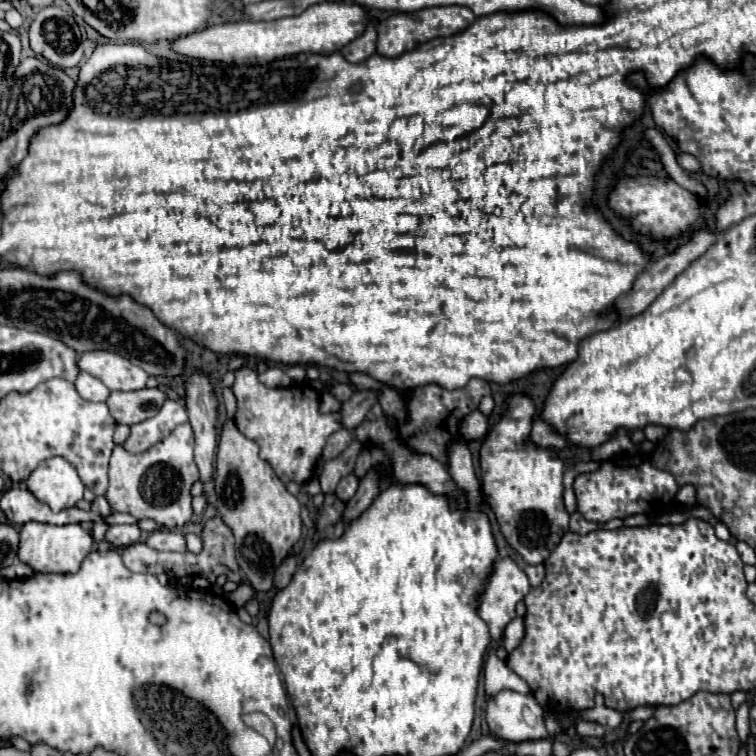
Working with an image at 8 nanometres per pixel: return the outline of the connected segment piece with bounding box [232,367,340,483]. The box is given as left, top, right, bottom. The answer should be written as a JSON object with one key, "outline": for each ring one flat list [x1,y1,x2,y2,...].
{"outline":[[250,367,236,371,232,391,238,399,238,411,234,423,238,431,254,439,260,447,260,457,270,463,282,483,298,481,306,483,314,475,316,461,326,445,326,439,340,429,338,413,320,413,320,395,308,383,292,385,286,389,270,389,258,381,258,375]]}

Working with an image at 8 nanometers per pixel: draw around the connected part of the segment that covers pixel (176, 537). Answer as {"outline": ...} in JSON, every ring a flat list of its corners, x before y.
{"outline":[[154,531,150,533,146,543,152,549,160,549,160,551,186,551,184,537,174,531]]}

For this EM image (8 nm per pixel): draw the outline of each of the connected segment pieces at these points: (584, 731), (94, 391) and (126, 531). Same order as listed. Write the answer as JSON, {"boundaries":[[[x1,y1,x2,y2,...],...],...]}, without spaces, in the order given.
{"boundaries":[[[576,721,576,731,582,737,604,737,606,729,598,723,584,723,584,721]],[[84,371,78,375,74,385,86,401,106,401,108,395,110,395,110,389,104,383,100,383,100,379,96,379,96,377,92,377,90,373,84,373]],[[110,525,104,539,112,547,128,547,140,539,140,529,136,525]]]}

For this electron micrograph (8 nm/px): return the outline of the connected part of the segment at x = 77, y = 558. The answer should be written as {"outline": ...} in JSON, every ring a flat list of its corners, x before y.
{"outline":[[26,523,20,529,20,549,18,559,30,565,36,573,76,573,80,563,92,549,92,535,82,525,46,525,46,523]]}

